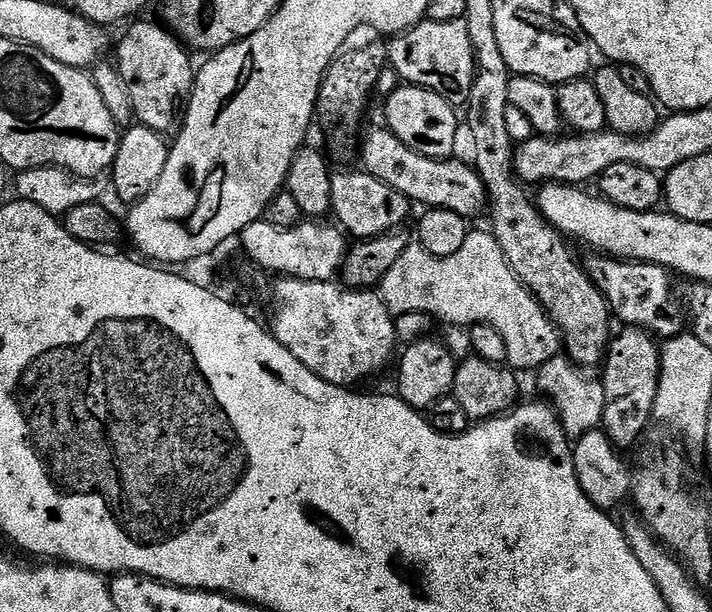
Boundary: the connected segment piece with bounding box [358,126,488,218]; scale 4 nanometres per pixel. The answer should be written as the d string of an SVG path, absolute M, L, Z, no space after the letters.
M387 126L372 128L368 137L363 137L358 158L363 171L368 172L378 182L386 182L386 186L398 190L398 194L406 194L413 205L425 204L425 209L441 208L465 218L473 218L480 211L485 211L488 194L483 180L471 163L463 164L457 158L439 160L426 158L426 154L418 154L418 150L410 150L406 142L402 142Z

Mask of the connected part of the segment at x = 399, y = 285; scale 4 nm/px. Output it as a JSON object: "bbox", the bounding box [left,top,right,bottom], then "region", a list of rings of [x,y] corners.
{"bbox":[378,231,562,374],"region":[[[469,231],[466,242],[462,242],[462,250],[449,256],[435,256],[430,254],[420,243],[413,242],[407,250],[390,266],[386,278],[380,283],[378,289],[380,297],[386,302],[393,317],[402,314],[426,314],[433,321],[445,320],[448,324],[489,324],[502,334],[506,342],[507,363],[517,373],[523,374],[531,370],[537,370],[546,362],[562,352],[562,333],[556,327],[554,321],[544,311],[543,305],[525,288],[524,284],[515,276],[506,255],[498,246],[491,231]]]}

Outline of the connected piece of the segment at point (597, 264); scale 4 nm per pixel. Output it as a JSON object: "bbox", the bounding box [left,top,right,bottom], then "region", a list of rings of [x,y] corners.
{"bbox":[586,254,686,338],"region":[[[603,254],[593,255],[593,260],[586,264],[586,271],[589,278],[596,284],[608,304],[611,307],[611,315],[621,325],[629,328],[642,328],[645,332],[652,333],[656,338],[667,338],[669,336],[678,336],[686,328],[686,308],[678,297],[672,293],[673,273],[667,268],[657,264],[643,264],[640,260],[618,260],[609,258]]]}

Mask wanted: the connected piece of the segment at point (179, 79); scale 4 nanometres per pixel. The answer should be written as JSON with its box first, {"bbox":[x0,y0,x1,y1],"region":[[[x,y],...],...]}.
{"bbox":[114,24,194,134],"region":[[[157,24],[134,25],[121,38],[120,45],[115,45],[114,63],[130,90],[135,119],[155,132],[175,134],[184,124],[184,113],[192,96],[194,67],[188,57],[189,49],[167,27]]]}

